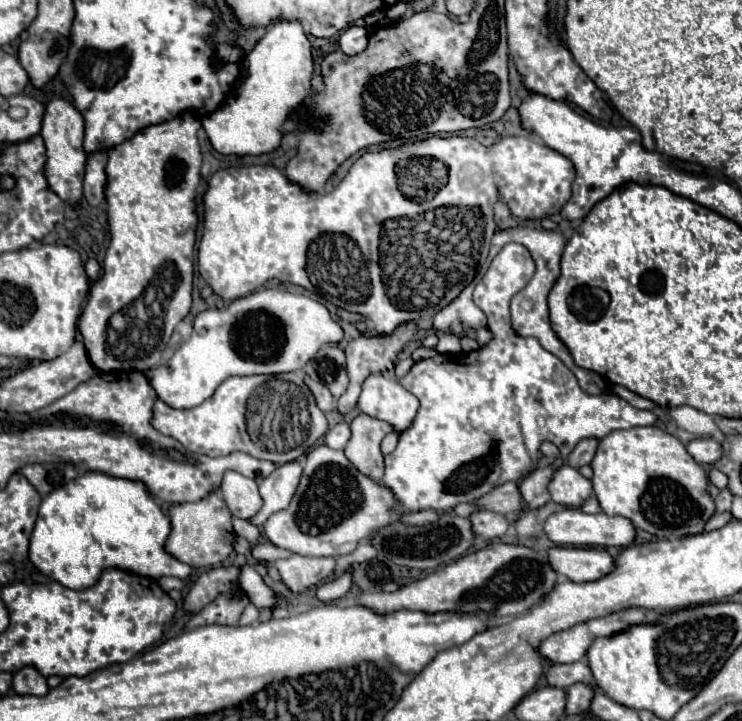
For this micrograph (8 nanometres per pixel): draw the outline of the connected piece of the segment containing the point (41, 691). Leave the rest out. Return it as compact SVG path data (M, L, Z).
M32 665L22 667L16 675L14 675L14 683L12 683L14 691L18 695L46 695L48 693L48 685L46 685L46 677L40 675L40 671Z

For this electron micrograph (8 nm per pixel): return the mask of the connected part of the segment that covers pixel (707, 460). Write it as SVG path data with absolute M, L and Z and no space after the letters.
M712 437L692 439L686 445L686 449L694 457L694 461L700 463L700 465L712 465L714 461L718 461L722 457L722 445Z

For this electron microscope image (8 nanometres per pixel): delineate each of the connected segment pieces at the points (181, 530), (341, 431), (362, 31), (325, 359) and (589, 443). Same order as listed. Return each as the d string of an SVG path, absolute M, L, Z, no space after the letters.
M212 491L208 497L196 503L180 503L168 509L172 521L172 533L166 541L166 551L172 553L186 565L192 567L218 567L232 551L234 551L234 527L232 527L232 513L228 511L222 495Z
M338 423L336 427L332 427L326 437L324 437L324 443L330 447L330 449L344 449L346 443L350 439L350 427L348 423Z
M356 25L346 29L338 39L338 45L346 55L362 53L366 49L366 43L368 43L368 29L366 27L356 27Z
M322 345L320 351L306 363L304 371L308 373L310 379L326 385L336 399L348 387L346 357L344 351L336 345Z
M582 439L582 441L574 447L574 451L568 455L568 459L566 459L568 465L572 465L574 469L580 469L580 467L588 465L590 459L594 457L594 453L596 453L596 445L598 445L596 439Z

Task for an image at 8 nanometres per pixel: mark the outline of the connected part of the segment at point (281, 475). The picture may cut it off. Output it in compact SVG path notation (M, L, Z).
M296 461L284 463L272 475L268 475L260 483L260 497L264 501L264 505L258 511L258 515L254 515L254 519L250 519L250 521L260 527L266 523L266 519L270 515L284 511L296 493L296 487L300 483L300 475L302 475L302 467Z

